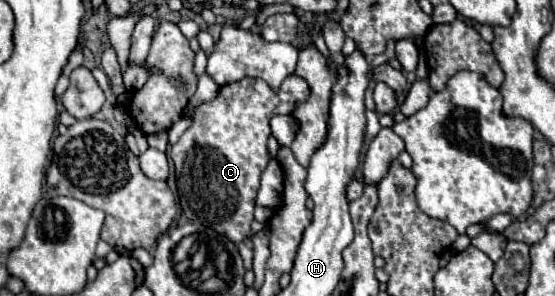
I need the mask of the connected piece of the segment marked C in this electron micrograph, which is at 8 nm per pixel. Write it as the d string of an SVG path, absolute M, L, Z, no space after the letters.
M297 74L287 76L279 90L271 90L271 86L267 86L267 82L263 82L261 78L247 76L247 78L241 78L239 82L221 86L213 102L201 104L193 112L193 126L185 130L179 142L173 144L171 148L171 158L173 158L175 174L177 174L179 202L185 216L193 224L209 226L215 232L227 236L235 244L251 236L249 224L253 222L259 180L269 160L273 160L273 156L267 150L267 138L271 136L269 122L275 114L291 114L299 102L307 100L307 94L311 94L307 82L303 82L303 78L299 78Z

